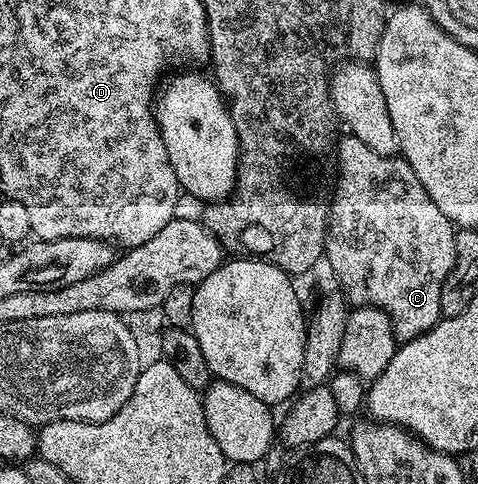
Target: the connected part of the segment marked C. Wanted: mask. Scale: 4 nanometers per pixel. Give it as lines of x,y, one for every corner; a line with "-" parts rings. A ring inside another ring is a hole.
346,136
336,147
336,185
330,203
330,228
326,232
325,261
330,261
345,297
355,307
378,306
394,321
399,339
428,332
443,317
442,289
456,264
454,223
436,208
405,158
372,152
364,140

